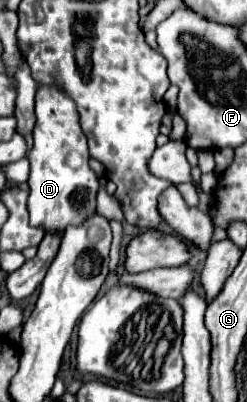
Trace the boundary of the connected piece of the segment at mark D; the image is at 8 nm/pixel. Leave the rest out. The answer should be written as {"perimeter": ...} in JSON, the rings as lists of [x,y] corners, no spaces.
{"perimeter":[[[39,89],[35,97],[37,123],[33,129],[33,149],[29,153],[29,215],[31,225],[41,227],[45,233],[63,235],[69,225],[83,225],[95,215],[95,199],[99,179],[89,167],[87,139],[79,129],[75,103],[63,97],[59,89]]]}

